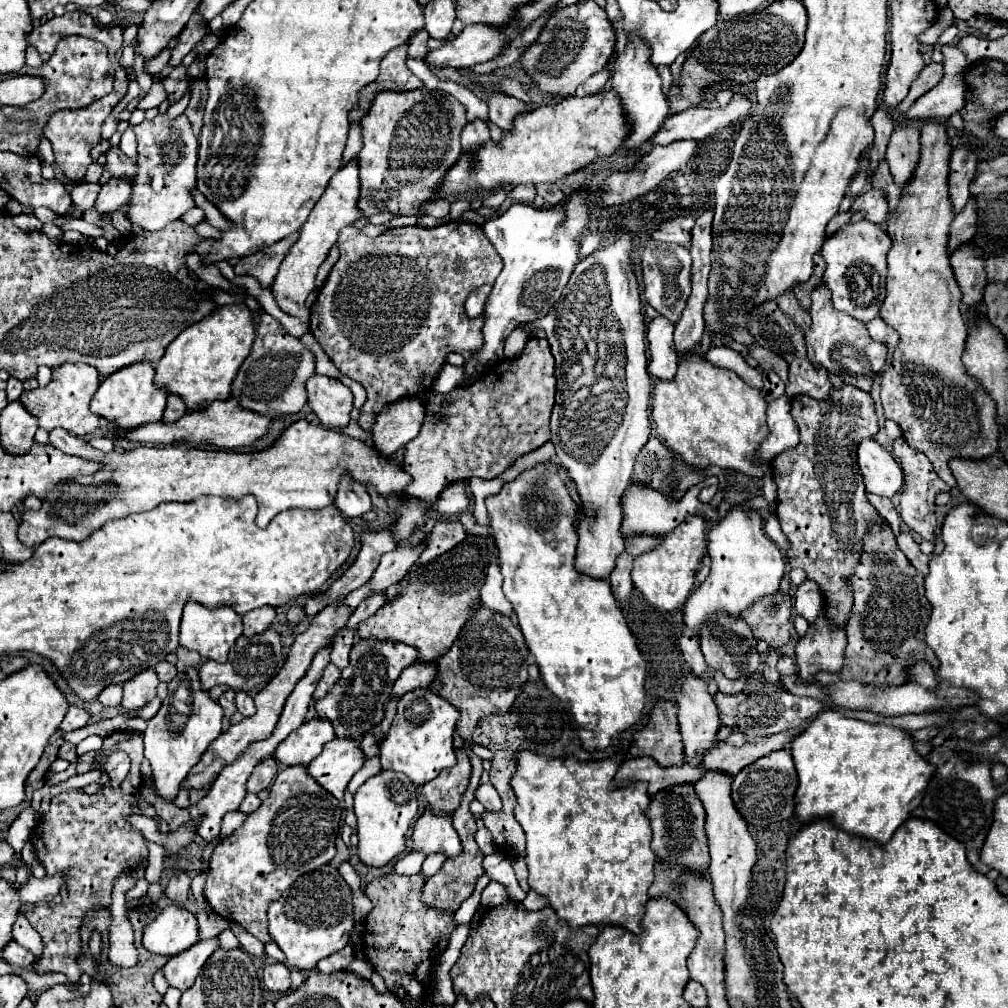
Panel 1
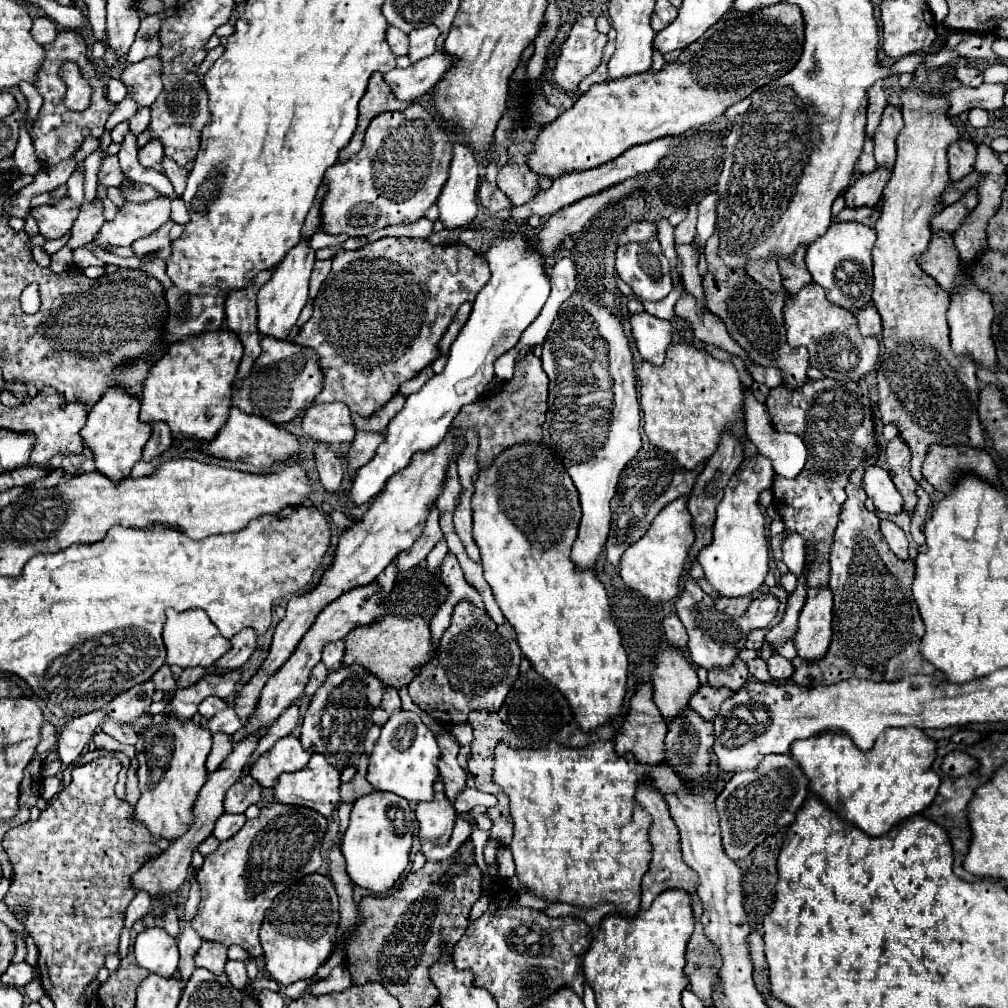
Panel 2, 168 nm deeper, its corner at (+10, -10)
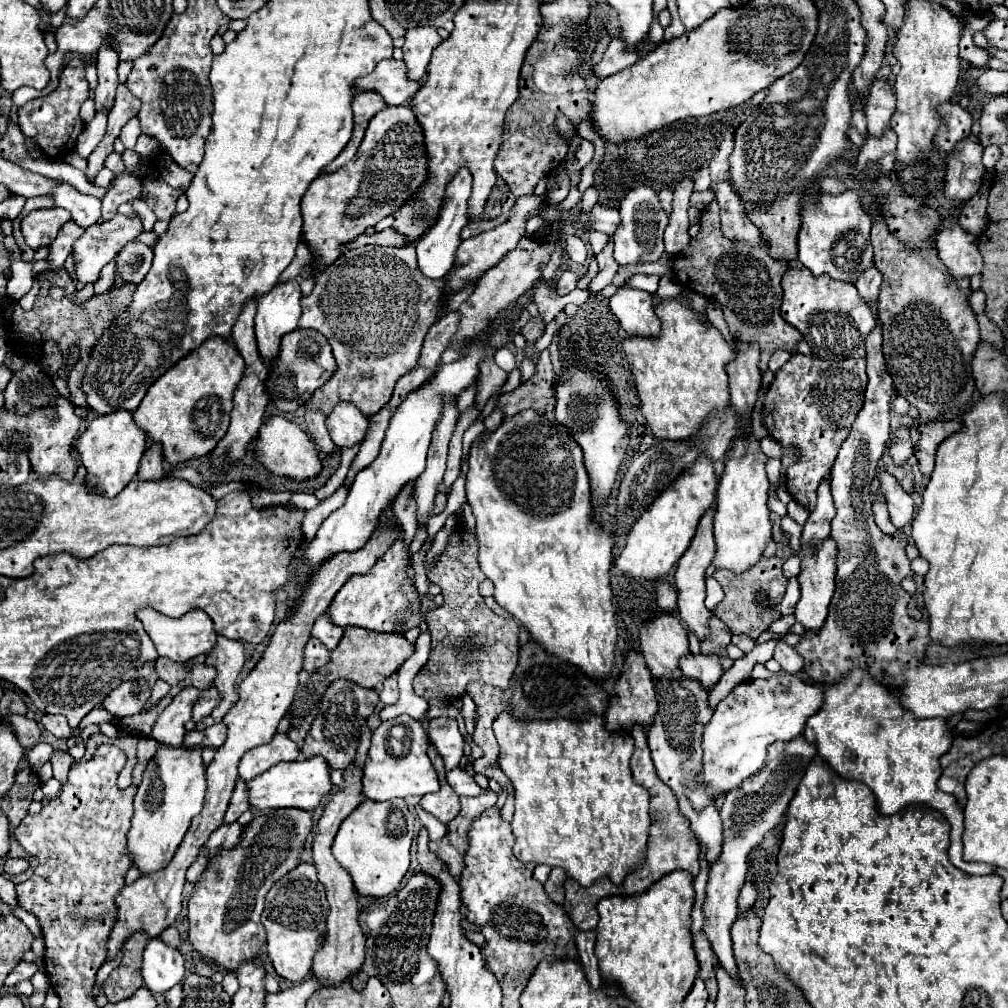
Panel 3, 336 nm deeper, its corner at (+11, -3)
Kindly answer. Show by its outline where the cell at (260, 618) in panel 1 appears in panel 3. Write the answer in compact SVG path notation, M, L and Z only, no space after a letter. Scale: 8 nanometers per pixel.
M225 636L217 638L217 644L213 650L207 652L209 666L217 668L217 680L215 688L219 690L221 702L217 708L211 712L211 718L215 722L221 722L223 716L229 712L229 708L239 700L239 694L235 690L237 676L245 664L245 654L243 654L243 644L237 640L229 640Z

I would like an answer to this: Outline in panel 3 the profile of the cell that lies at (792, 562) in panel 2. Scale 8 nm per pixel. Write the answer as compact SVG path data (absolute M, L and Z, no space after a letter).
M791 500L791 502L787 504L787 508L789 508L789 516L791 516L797 524L805 524L805 520L807 520L809 512L805 512L803 508L799 508L799 504L797 504L795 500Z

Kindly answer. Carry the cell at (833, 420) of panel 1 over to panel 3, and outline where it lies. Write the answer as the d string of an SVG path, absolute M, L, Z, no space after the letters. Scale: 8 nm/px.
M793 354L777 374L765 394L763 424L773 440L783 448L797 448L799 460L787 470L787 492L807 510L815 508L817 486L831 472L833 460L865 398L865 358L823 360L815 354Z

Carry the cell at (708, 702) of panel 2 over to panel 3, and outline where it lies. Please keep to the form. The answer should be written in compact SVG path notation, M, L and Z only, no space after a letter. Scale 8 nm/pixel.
M705 654L685 656L685 660L681 660L681 672L685 676L697 678L705 690L711 690L723 674L719 658L717 656L705 656Z

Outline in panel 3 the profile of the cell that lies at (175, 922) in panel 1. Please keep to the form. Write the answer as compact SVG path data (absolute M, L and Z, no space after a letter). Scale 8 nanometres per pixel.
M161 938L149 940L143 952L143 966L141 966L143 986L149 988L155 996L161 996L175 984L183 982L187 976L185 960L179 950L167 946Z

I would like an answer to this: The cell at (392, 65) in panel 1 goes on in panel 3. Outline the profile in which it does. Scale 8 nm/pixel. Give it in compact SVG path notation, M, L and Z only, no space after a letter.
M361 92L361 94L357 94L357 96L353 98L353 116L355 116L353 136L351 136L349 144L345 146L345 150L341 152L341 156L337 156L337 158L333 160L333 164L327 164L327 166L323 168L325 172L335 172L337 168L341 168L345 162L349 162L349 160L355 156L355 152L357 152L357 148L359 148L359 144L361 144L361 140L363 140L363 134L365 134L365 130L367 130L369 120L371 120L379 110L383 110L385 106L387 106L385 100L383 100L377 92Z

